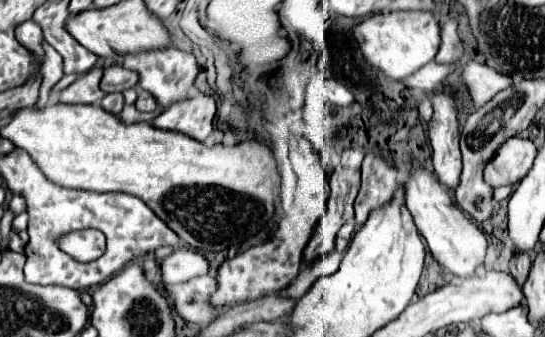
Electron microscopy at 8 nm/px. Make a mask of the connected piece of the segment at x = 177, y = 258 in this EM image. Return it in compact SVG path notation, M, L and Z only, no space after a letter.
M181 249L181 251L161 259L163 283L183 283L191 277L205 275L207 269L209 269L207 259L191 249Z

